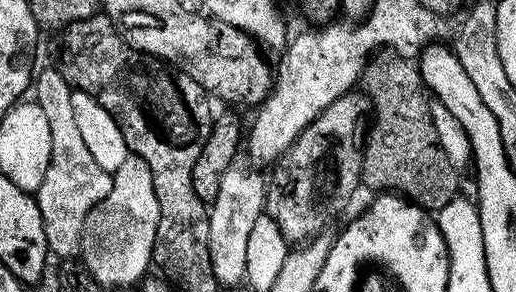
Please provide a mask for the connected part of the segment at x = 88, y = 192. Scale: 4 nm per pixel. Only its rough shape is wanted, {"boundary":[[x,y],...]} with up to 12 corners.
{"boundary":[[51,65],[33,99],[51,134],[34,196],[52,256],[79,251],[85,217],[111,192]]}

